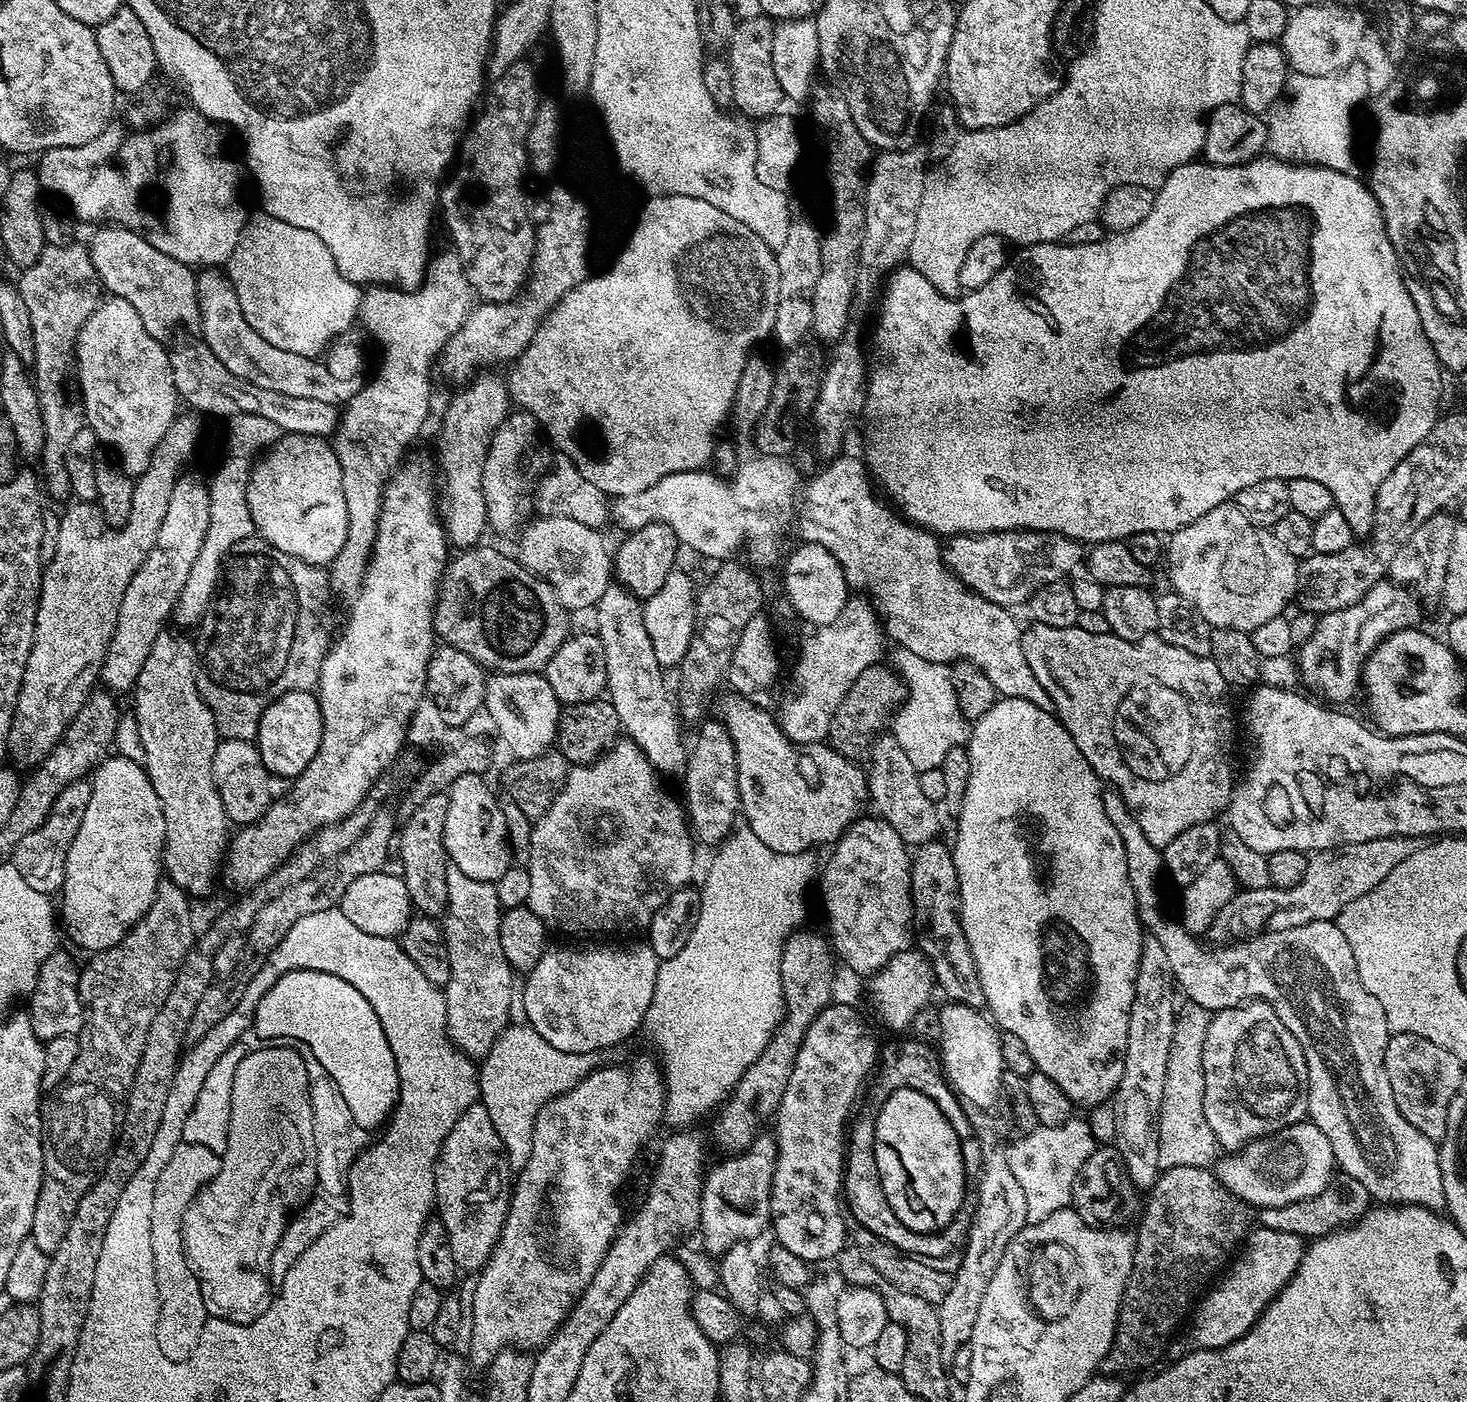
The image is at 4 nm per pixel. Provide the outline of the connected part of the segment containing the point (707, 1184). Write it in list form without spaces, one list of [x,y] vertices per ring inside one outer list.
[[[757,1135],[743,1152],[728,1154],[707,1169],[700,1195],[699,1235],[704,1235],[704,1248],[719,1258],[736,1244],[753,1242],[772,1222],[770,1194],[776,1165],[775,1135]]]

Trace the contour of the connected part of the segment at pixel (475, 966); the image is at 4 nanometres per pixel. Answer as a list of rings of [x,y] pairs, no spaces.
[[[449,863],[446,870],[447,889],[449,890],[448,905],[442,916],[442,927],[444,930],[444,941],[446,942],[446,950],[450,958],[450,978],[448,983],[443,985],[444,1001],[446,1002],[446,1026],[448,1034],[452,1037],[452,1043],[456,1045],[460,1051],[467,1056],[473,1058],[482,1058],[494,1046],[494,1042],[502,1034],[502,1030],[508,1027],[512,1012],[512,976],[514,977],[514,969],[506,962],[506,954],[502,954],[502,938],[500,937],[500,917],[502,915],[502,907],[499,904],[498,894],[496,893],[495,883],[479,880],[478,878],[470,878],[464,874],[462,870],[458,870],[458,866]]]

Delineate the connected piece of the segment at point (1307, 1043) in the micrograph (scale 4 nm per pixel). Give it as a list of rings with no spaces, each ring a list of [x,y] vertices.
[[[1115,790],[1104,793],[1106,818],[1118,830],[1122,838],[1122,850],[1126,850],[1126,874],[1134,890],[1136,912],[1143,927],[1151,939],[1162,942],[1170,958],[1170,970],[1176,979],[1176,987],[1188,995],[1193,1004],[1202,1006],[1209,1014],[1215,1014],[1238,1006],[1242,1002],[1263,1000],[1282,1018],[1282,1026],[1294,1034],[1302,1054],[1306,1058],[1308,1071],[1308,1115],[1307,1119],[1330,1138],[1332,1153],[1336,1159],[1336,1168],[1350,1174],[1357,1182],[1366,1186],[1373,1201],[1385,1204],[1417,1204],[1423,1208],[1440,1210],[1444,1208],[1444,1191],[1442,1190],[1442,1170],[1440,1169],[1440,1150],[1437,1141],[1426,1138],[1422,1130],[1414,1130],[1398,1110],[1394,1102],[1394,1090],[1390,1090],[1390,1078],[1386,1078],[1384,1055],[1388,1045],[1388,1023],[1386,1014],[1382,1014],[1382,1002],[1362,986],[1358,978],[1358,966],[1335,920],[1306,922],[1306,926],[1290,926],[1290,930],[1261,932],[1250,940],[1229,942],[1223,946],[1199,944],[1197,937],[1187,932],[1179,919],[1163,916],[1160,913],[1160,874],[1165,871],[1161,849],[1149,842],[1142,834],[1142,826],[1126,806],[1122,794]]]

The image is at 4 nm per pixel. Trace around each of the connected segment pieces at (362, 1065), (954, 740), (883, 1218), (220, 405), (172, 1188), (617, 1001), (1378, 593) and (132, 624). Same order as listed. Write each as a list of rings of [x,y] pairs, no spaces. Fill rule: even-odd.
[[[305,968],[287,972],[270,986],[262,1002],[258,1002],[254,1032],[264,1042],[305,1044],[312,1051],[311,1059],[324,1067],[323,1075],[346,1086],[352,1123],[357,1127],[379,1129],[391,1117],[400,1099],[394,1050],[390,1050],[390,1042],[386,1042],[386,1030],[382,1030],[382,1022],[378,1022],[378,1014],[374,1014],[368,996],[350,986],[350,982],[329,972]]]
[[[897,647],[894,667],[904,679],[908,696],[896,709],[890,721],[890,735],[906,750],[906,758],[914,762],[917,772],[939,768],[946,754],[955,747],[967,745],[972,734],[972,724],[958,710],[958,694],[954,694],[952,670],[947,664],[926,662],[910,650]]]
[[[898,1038],[898,1046],[890,1046],[885,1043],[878,1052],[878,1067],[871,1077],[870,1085],[872,1089],[868,1092],[868,1101],[864,1105],[859,1105],[854,1119],[850,1124],[850,1131],[846,1136],[846,1155],[844,1157],[844,1182],[842,1185],[842,1200],[846,1205],[846,1212],[852,1215],[861,1224],[863,1231],[870,1231],[877,1235],[888,1248],[902,1250],[907,1256],[914,1256],[929,1262],[940,1262],[943,1256],[959,1251],[968,1238],[969,1226],[976,1215],[977,1208],[977,1186],[980,1185],[980,1174],[984,1168],[985,1152],[981,1143],[972,1136],[970,1118],[966,1118],[962,1100],[959,1095],[950,1098],[942,1086],[947,1086],[948,1077],[944,1075],[941,1068],[941,1059],[937,1049],[931,1043],[917,1040],[915,1038]],[[909,1088],[918,1090],[946,1114],[946,1122],[954,1126],[954,1130],[961,1138],[960,1149],[962,1150],[964,1166],[964,1198],[963,1204],[958,1210],[958,1214],[945,1226],[937,1237],[923,1232],[911,1232],[890,1210],[890,1202],[886,1202],[882,1182],[878,1174],[878,1162],[874,1158],[874,1130],[876,1129],[876,1115],[880,1112],[880,1107],[898,1090]],[[860,1112],[860,1113],[859,1113]],[[856,1120],[856,1121],[855,1121]],[[936,1240],[942,1240],[939,1244]]]
[[[203,342],[188,344],[185,348],[173,351],[170,355],[172,377],[176,387],[176,395],[181,401],[189,404],[189,409],[210,416],[231,418],[237,412],[258,414],[262,418],[270,418],[274,426],[278,426],[284,434],[302,434],[303,436],[331,437],[337,429],[338,416],[334,408],[326,402],[313,399],[294,398],[287,394],[275,393],[274,390],[262,389],[248,381],[235,377]]]
[[[180,1143],[174,1150],[170,1162],[166,1162],[162,1174],[158,1178],[158,1182],[154,1186],[154,1211],[150,1214],[150,1242],[154,1246],[154,1266],[156,1267],[156,1281],[158,1282],[158,1290],[160,1291],[160,1305],[158,1305],[158,1334],[160,1334],[160,1346],[164,1350],[166,1356],[170,1358],[184,1358],[196,1344],[198,1334],[200,1334],[200,1324],[202,1324],[202,1316],[210,1314],[208,1308],[208,1300],[204,1296],[204,1288],[198,1288],[194,1282],[194,1274],[190,1274],[182,1262],[180,1256],[180,1244],[178,1244],[178,1224],[184,1220],[185,1205],[188,1197],[199,1184],[216,1171],[217,1163],[215,1157],[210,1152],[204,1151],[204,1146],[190,1145]]]
[[[646,942],[616,949],[549,947],[542,958],[538,958],[538,966],[526,974],[523,1019],[557,1050],[566,1050],[570,1054],[603,1053],[603,1048],[612,1048],[627,1036],[641,1031],[644,1015],[650,1010],[654,998],[661,963]]]
[[[1387,578],[1374,582],[1372,589],[1354,606],[1334,610],[1317,619],[1313,634],[1299,645],[1294,656],[1299,679],[1317,688],[1325,696],[1325,701],[1336,706],[1343,705],[1340,704],[1343,700],[1350,699],[1355,692],[1357,695],[1369,654],[1386,637],[1403,628],[1417,627],[1421,623],[1420,608],[1422,601],[1411,588]]]
[[[182,474],[176,479],[174,490],[170,490],[170,506],[166,506],[166,518],[162,518],[162,526],[158,526],[158,538],[154,546],[146,554],[146,562],[138,566],[134,578],[130,578],[130,586],[126,586],[126,594],[122,594],[122,606],[118,614],[118,626],[114,626],[114,634],[110,638],[110,646],[106,650],[104,664],[100,667],[99,683],[113,693],[131,693],[136,687],[138,674],[142,674],[142,666],[150,655],[150,646],[165,631],[164,619],[171,617],[176,611],[176,603],[182,594],[182,586],[186,586],[186,578],[194,561],[198,559],[198,550],[202,550],[202,542],[206,542],[206,530],[210,526],[210,494],[208,484],[196,476]]]

